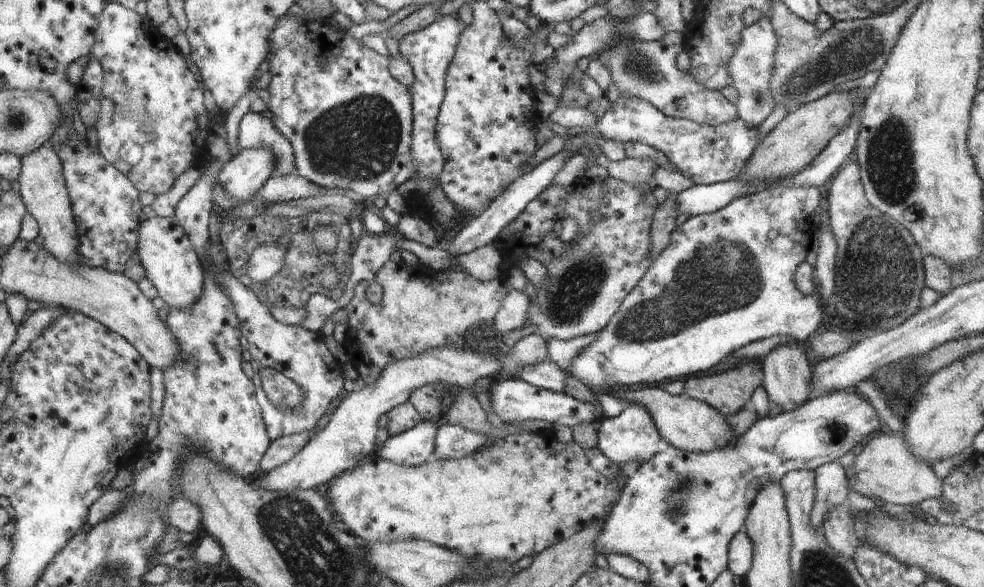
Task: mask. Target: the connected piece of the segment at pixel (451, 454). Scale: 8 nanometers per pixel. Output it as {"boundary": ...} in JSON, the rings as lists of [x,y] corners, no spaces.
{"boundary":[[[449,423],[437,428],[435,436],[435,451],[432,459],[461,459],[480,450],[486,442],[489,433],[477,433],[464,427]]]}

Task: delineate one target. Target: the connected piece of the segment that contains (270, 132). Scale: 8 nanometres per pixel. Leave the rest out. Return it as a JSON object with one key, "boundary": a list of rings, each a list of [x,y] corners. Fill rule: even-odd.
{"boundary":[[[250,112],[239,127],[239,142],[246,149],[266,149],[277,158],[283,175],[296,173],[291,141],[277,129],[274,122],[259,113]]]}

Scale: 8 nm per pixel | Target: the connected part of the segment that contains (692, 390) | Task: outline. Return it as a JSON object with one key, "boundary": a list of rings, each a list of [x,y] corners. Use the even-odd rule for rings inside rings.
{"boundary":[[[750,361],[721,376],[692,376],[684,380],[684,393],[690,398],[713,406],[721,415],[744,409],[763,379],[760,361]]]}

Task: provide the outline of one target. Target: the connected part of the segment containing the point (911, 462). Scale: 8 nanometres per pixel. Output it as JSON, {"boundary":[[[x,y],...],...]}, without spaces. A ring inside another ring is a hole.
{"boundary":[[[874,434],[864,442],[855,462],[845,469],[849,490],[883,504],[920,504],[926,499],[942,496],[943,482],[926,463],[919,461],[908,448],[904,437]]]}

